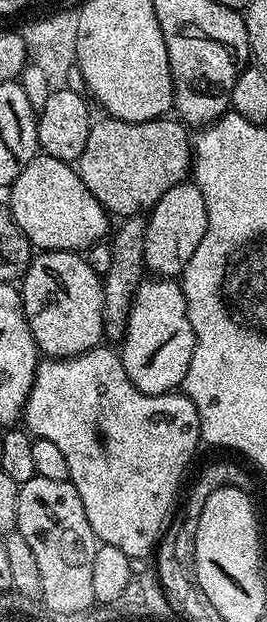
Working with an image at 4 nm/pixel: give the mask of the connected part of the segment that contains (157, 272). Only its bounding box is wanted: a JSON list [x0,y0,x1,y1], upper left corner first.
[143,180,207,279]

